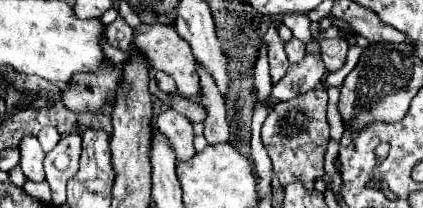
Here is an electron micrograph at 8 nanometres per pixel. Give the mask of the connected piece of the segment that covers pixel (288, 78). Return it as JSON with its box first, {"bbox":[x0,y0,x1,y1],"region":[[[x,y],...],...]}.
{"bbox":[271,56,325,100],"region":[[[305,56],[299,64],[291,64],[287,74],[273,84],[271,96],[277,100],[291,100],[299,94],[305,94],[311,88],[317,88],[325,76],[325,68],[319,56]]]}

